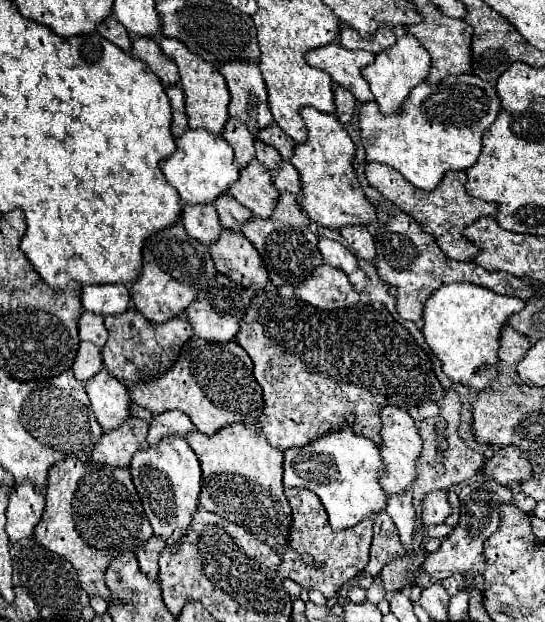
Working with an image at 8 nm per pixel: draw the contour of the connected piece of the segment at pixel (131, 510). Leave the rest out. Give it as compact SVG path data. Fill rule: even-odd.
M69 458L49 470L47 506L35 528L35 540L75 566L79 582L87 594L115 602L105 584L109 562L119 554L137 552L137 548L151 536L153 530L127 468L85 464L77 458Z

